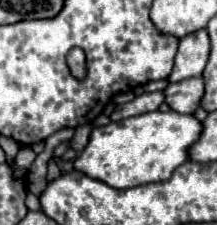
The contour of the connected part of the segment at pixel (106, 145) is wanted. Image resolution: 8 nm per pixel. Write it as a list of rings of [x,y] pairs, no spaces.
[[[151,111],[137,117],[127,117],[105,127],[93,127],[87,147],[73,161],[75,171],[91,179],[99,179],[115,189],[129,189],[145,183],[167,181],[171,173],[183,165],[189,155],[187,149],[201,135],[201,123],[193,115],[179,115],[175,111]]]

